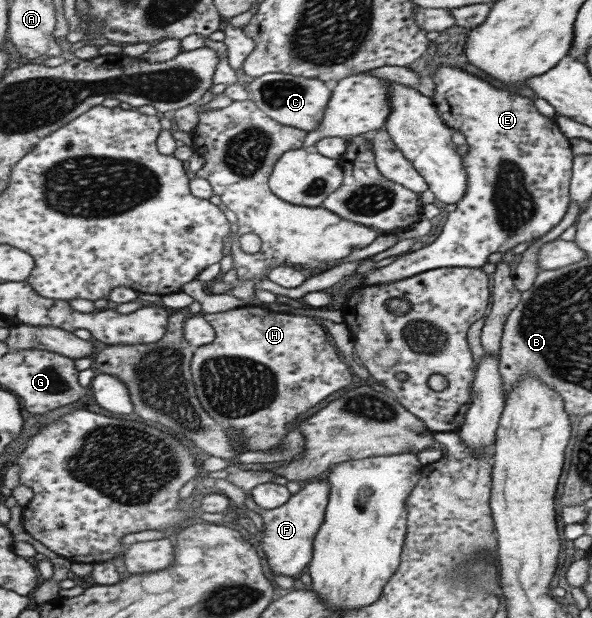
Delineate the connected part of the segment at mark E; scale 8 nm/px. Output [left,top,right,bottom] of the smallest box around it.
[363,63,571,285]

